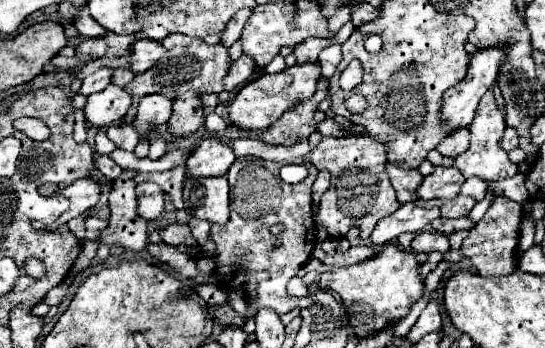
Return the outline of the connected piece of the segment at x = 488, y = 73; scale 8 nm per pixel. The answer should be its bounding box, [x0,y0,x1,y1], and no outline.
[443,46,507,132]

